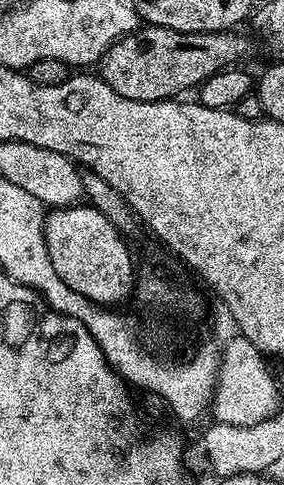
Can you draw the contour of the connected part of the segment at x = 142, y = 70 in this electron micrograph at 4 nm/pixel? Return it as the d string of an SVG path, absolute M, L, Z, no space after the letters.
M145 24L111 45L98 62L98 76L118 95L135 101L167 101L179 98L187 89L195 90L216 72L239 66L252 45L240 31L183 33Z

